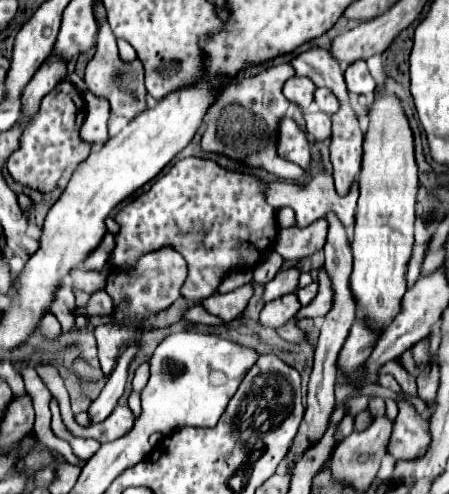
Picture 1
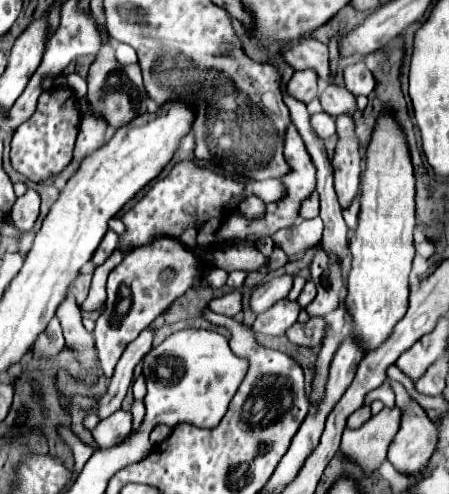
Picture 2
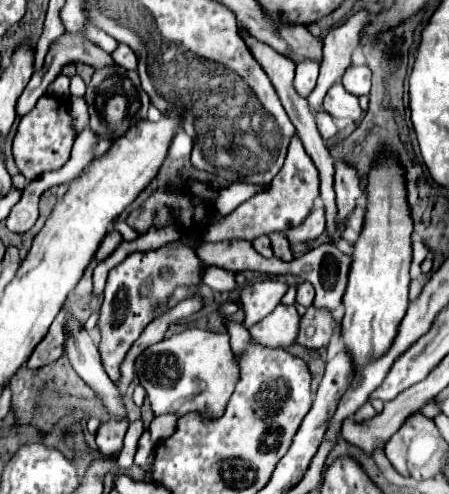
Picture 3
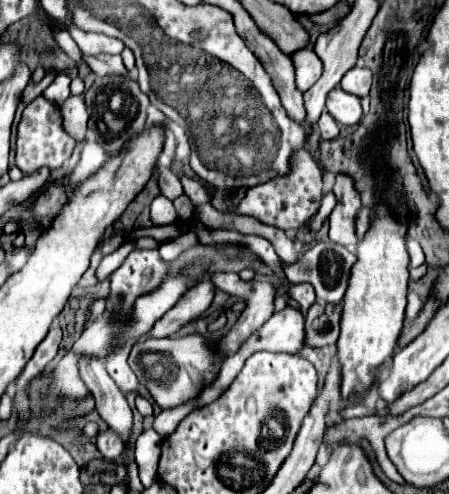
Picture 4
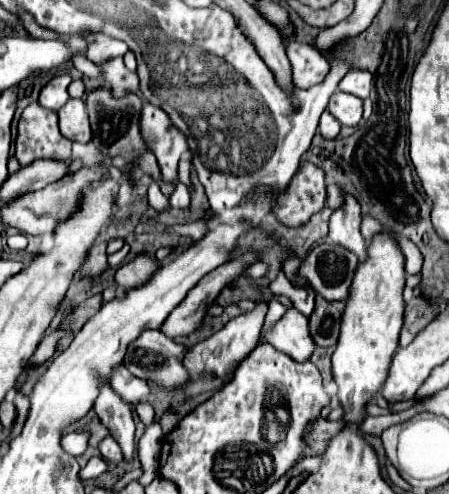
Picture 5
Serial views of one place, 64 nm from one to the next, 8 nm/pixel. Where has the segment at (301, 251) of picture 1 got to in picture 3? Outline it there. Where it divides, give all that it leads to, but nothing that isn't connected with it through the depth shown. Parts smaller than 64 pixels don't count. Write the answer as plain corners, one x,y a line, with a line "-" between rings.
316,208
300,226
286,230
286,238
288,238
290,246
294,246
298,242
308,242
308,240
318,238
324,232
324,226
326,226
324,212
320,212
320,208

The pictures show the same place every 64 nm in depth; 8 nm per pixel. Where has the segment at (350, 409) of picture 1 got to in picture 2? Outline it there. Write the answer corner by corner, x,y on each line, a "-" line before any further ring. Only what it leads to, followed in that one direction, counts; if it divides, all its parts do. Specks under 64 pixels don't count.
382,384
380,388
368,392
365,396
364,405
370,406
374,400
382,400
384,406
392,408
394,406
394,392
392,392
392,388
388,384

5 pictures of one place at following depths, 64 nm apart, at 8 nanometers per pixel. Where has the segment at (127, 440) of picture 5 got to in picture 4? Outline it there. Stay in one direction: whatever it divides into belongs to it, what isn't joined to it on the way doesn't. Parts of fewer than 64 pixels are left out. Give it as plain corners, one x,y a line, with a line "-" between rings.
82,358
78,362
78,368
84,384
96,398
98,414
110,428
116,428
116,432
120,432
126,440
132,428
132,410
120,388
108,376
104,362
100,358

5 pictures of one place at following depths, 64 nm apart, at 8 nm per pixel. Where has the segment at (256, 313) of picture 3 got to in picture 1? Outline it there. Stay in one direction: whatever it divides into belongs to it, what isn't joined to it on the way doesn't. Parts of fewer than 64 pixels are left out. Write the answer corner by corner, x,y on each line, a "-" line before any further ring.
296,266
280,270
266,286
264,286
264,302
266,300
274,300
280,298
288,292
294,292
298,288
298,278
300,278
300,270

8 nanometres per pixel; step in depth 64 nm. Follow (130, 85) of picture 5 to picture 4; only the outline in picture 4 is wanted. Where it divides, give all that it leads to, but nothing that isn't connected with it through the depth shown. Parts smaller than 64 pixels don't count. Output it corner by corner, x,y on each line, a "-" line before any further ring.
98,54
98,56
82,56
82,60
94,70
96,76
106,76
106,74
128,74
128,70
122,64
120,56
110,56
110,54

